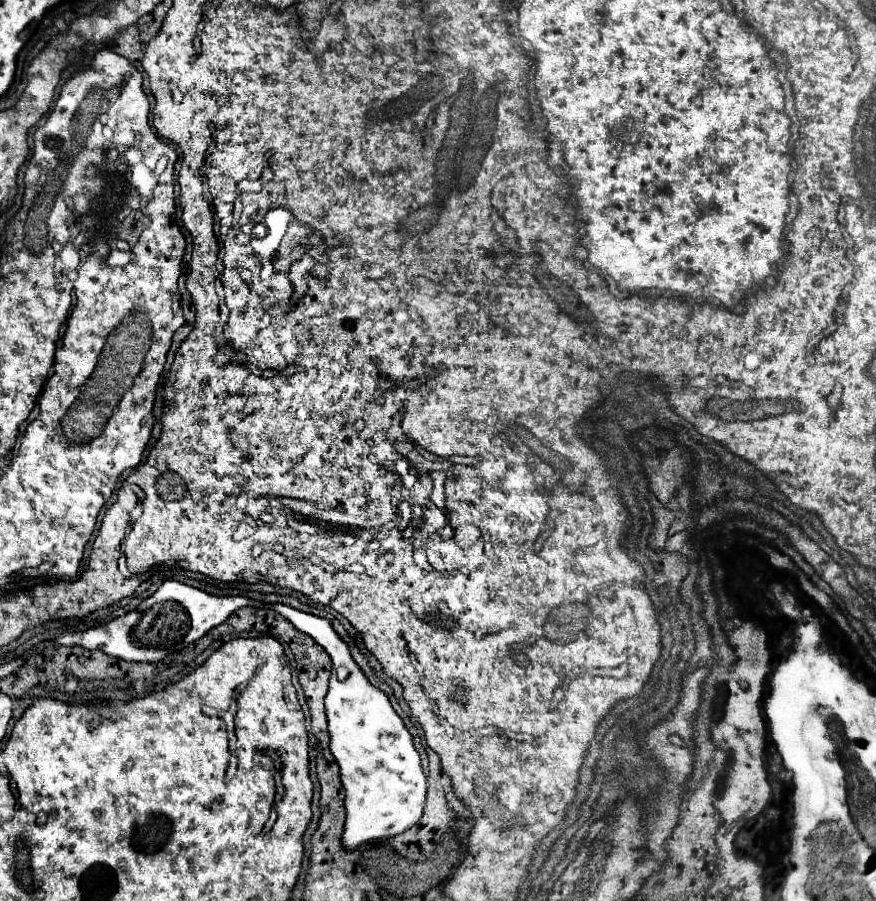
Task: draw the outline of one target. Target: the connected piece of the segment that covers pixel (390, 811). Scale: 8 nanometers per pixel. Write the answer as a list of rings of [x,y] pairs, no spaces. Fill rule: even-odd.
[[[276,603],[274,611],[278,611],[280,615],[284,615],[298,631],[310,635],[320,647],[324,647],[324,651],[330,655],[332,659],[332,681],[330,681],[330,689],[326,693],[326,719],[328,719],[328,733],[330,733],[330,751],[336,757],[336,763],[340,767],[340,779],[342,785],[346,789],[346,825],[344,825],[344,835],[342,835],[342,843],[346,849],[356,849],[362,843],[368,841],[378,841],[378,839],[386,839],[386,837],[394,837],[402,831],[406,831],[408,827],[412,827],[420,817],[422,817],[422,807],[426,801],[426,775],[422,771],[420,765],[420,755],[414,749],[412,743],[412,735],[406,729],[404,721],[400,719],[400,715],[392,709],[388,697],[384,691],[380,691],[378,687],[374,687],[364,671],[354,663],[348,645],[338,637],[338,633],[334,631],[332,623],[328,619],[316,617],[312,613],[304,613],[300,609]],[[340,667],[346,669],[346,677],[340,677]]]

